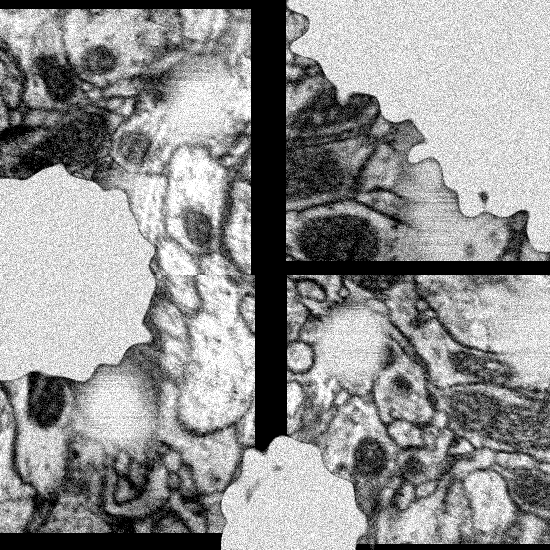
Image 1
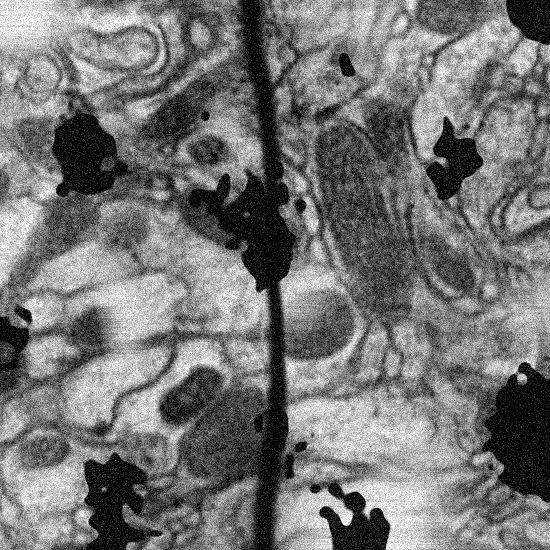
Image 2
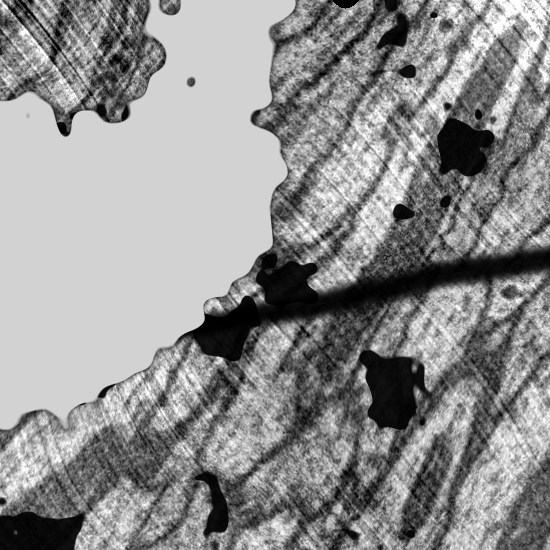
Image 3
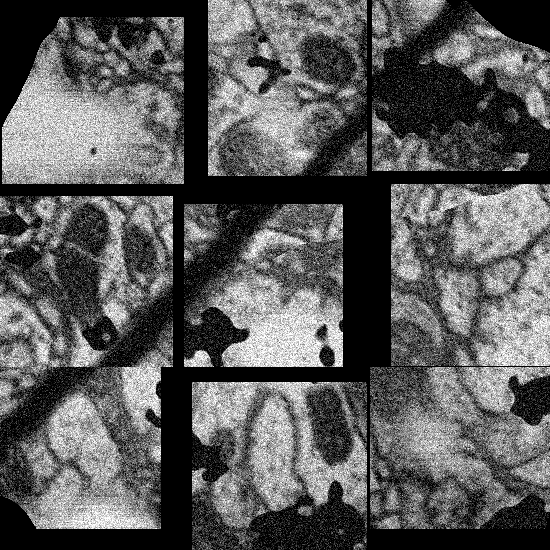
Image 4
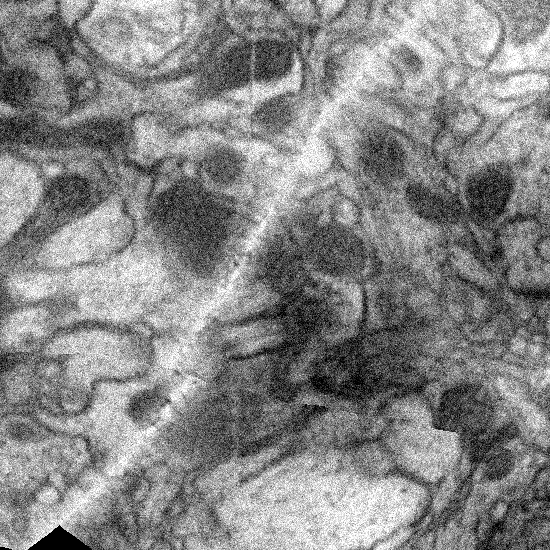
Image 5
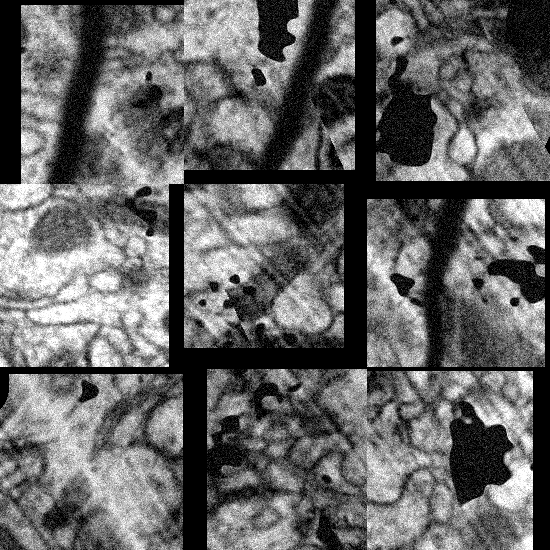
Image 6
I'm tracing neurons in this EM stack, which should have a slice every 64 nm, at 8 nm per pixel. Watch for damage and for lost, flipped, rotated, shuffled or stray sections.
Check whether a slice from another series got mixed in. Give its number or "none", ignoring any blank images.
3

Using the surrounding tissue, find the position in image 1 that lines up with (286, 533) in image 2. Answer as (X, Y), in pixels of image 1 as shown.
(241, 321)

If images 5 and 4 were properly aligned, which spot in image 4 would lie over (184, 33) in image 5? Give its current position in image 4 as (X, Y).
(29, 305)

